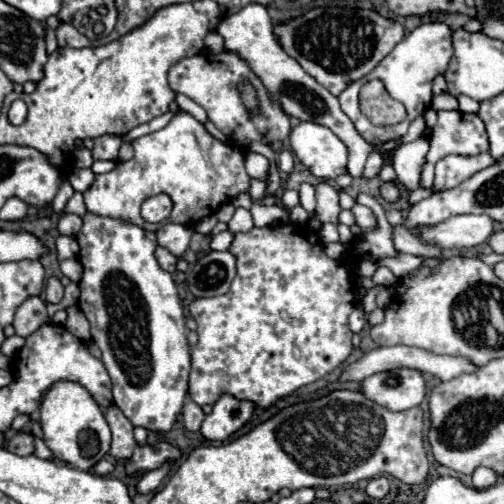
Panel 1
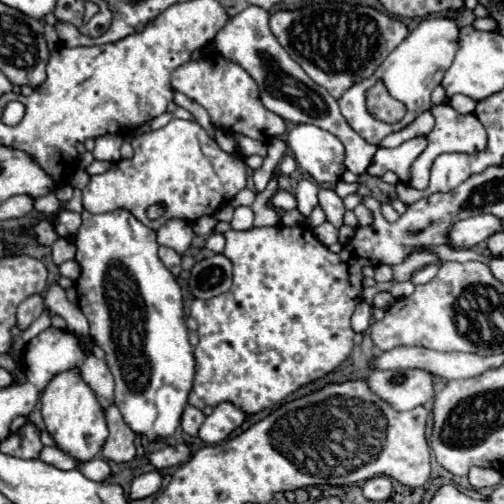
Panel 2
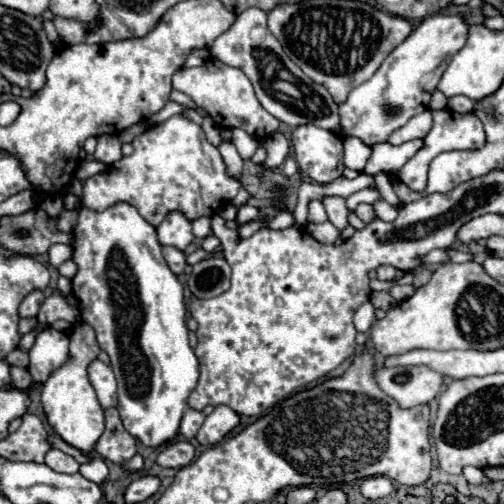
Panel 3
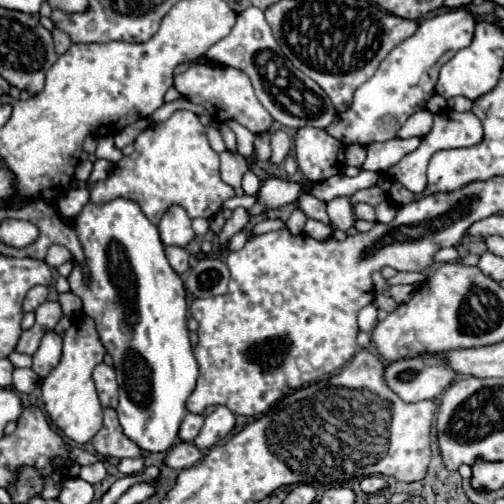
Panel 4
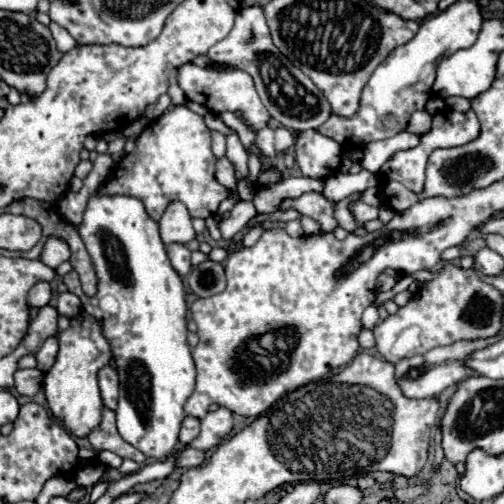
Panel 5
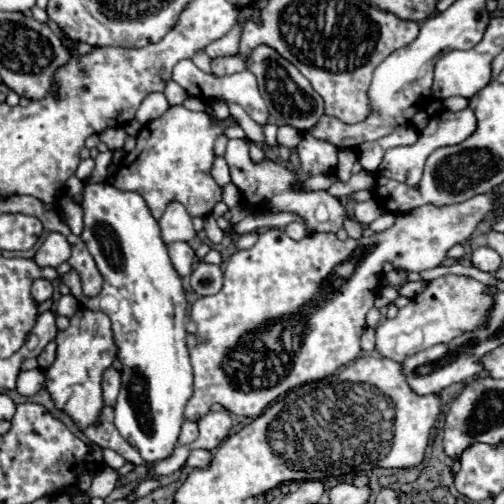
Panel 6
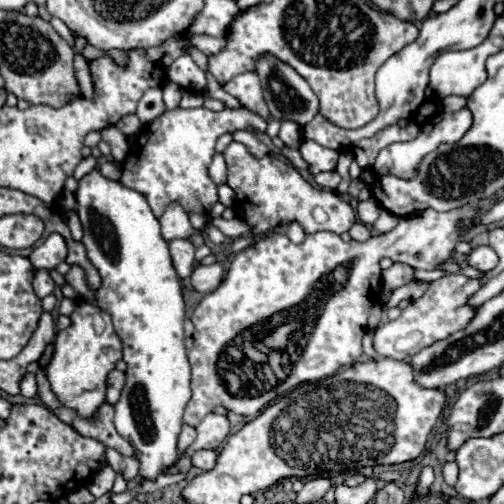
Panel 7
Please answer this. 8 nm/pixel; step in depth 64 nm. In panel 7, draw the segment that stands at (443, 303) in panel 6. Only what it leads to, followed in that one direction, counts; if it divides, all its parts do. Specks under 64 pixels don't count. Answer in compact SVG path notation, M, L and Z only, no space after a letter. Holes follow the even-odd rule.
M448 274L448 276L442 276L434 282L430 282L424 296L410 302L396 320L390 320L376 328L376 332L374 332L376 352L380 356L388 356L388 358L406 362L410 356L414 356L422 348L426 348L438 340L446 340L460 328L468 326L472 316L476 316L476 308L472 308L468 304L468 300L470 300L470 296L474 296L480 290L480 286L482 286L480 280L472 280L462 274Z

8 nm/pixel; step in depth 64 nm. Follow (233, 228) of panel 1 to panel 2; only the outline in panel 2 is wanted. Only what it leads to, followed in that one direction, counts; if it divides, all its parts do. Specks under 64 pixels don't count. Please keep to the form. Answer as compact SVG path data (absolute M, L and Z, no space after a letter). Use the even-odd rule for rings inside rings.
M240 206L240 208L236 208L236 212L234 212L234 218L232 218L230 226L232 226L234 230L250 230L250 226L252 226L252 220L254 220L254 216L252 216L250 208L246 208L246 206Z

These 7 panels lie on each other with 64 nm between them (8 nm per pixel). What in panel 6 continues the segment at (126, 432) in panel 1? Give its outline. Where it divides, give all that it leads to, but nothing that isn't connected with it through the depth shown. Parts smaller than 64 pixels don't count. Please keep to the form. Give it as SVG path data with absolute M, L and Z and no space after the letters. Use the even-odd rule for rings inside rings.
M104 406L98 424L86 428L86 430L84 430L84 436L86 436L92 444L96 444L96 446L100 446L100 448L110 448L110 450L118 452L120 456L124 456L126 460L134 462L136 466L140 466L140 464L144 462L142 456L140 456L140 452L138 452L136 448L132 448L132 446L118 434L118 430L116 430L116 426L114 426L114 410L112 410L110 406Z

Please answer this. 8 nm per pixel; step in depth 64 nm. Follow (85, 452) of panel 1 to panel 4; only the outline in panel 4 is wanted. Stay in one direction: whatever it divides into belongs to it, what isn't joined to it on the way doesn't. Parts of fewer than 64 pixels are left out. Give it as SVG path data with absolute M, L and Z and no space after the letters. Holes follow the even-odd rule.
M78 316L64 332L64 350L60 364L42 380L42 400L50 420L62 430L68 440L86 444L102 428L102 406L92 380L92 370L102 362L106 350L98 338L96 326L88 316Z

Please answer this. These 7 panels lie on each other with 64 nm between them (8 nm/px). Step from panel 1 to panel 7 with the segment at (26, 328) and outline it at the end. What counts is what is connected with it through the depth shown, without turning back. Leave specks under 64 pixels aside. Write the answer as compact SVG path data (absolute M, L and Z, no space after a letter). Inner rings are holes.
M38 270L36 276L34 276L32 286L34 286L36 296L38 296L38 298L44 298L44 296L52 294L52 290L54 290L54 280L50 278L48 270Z

